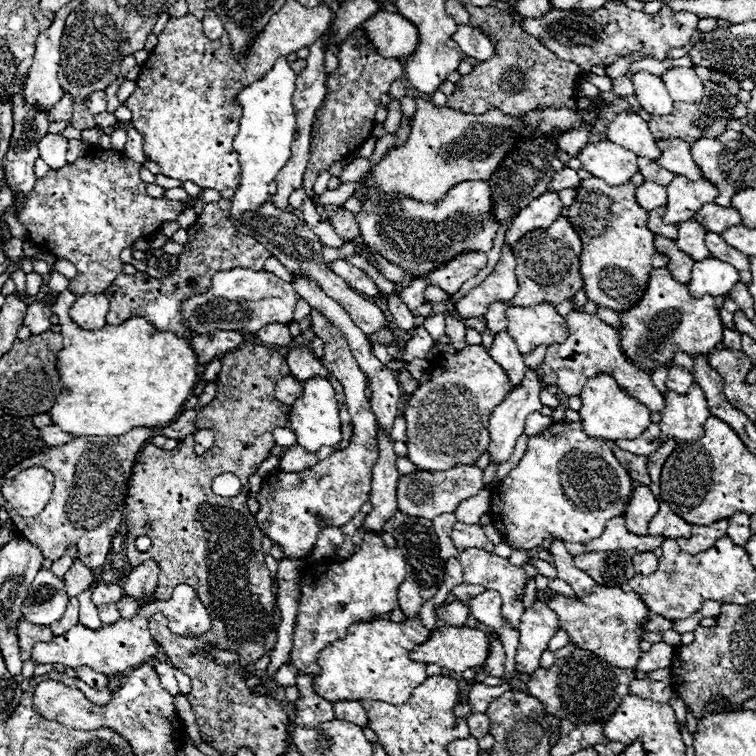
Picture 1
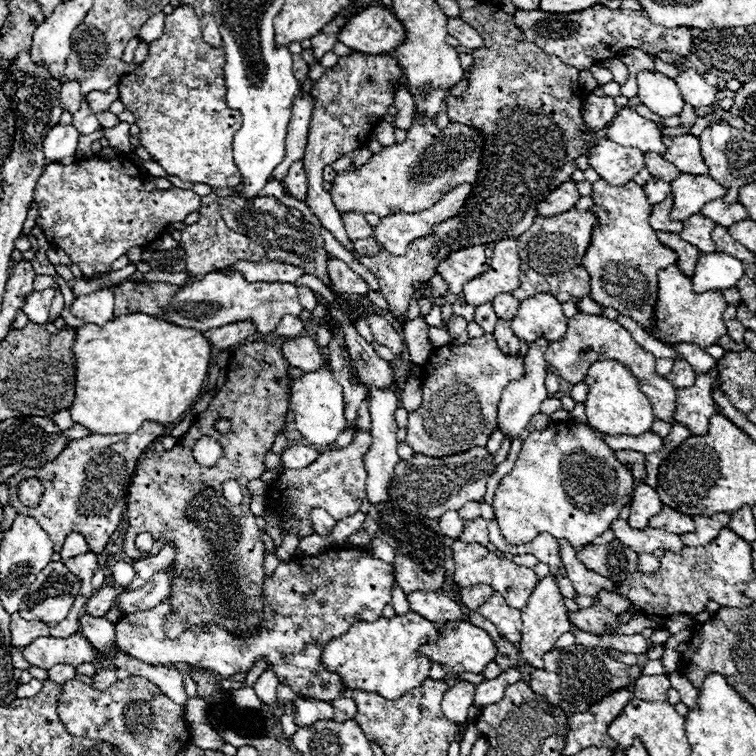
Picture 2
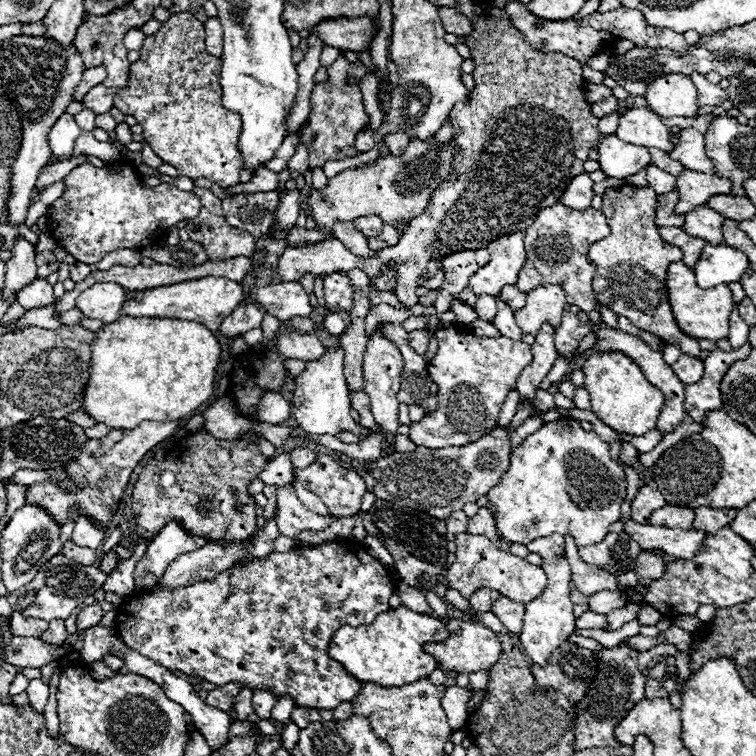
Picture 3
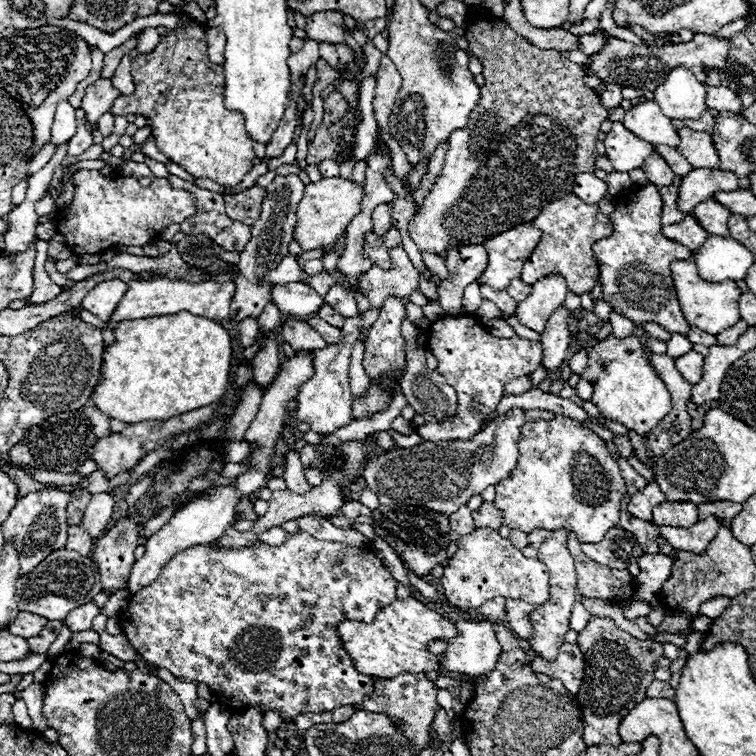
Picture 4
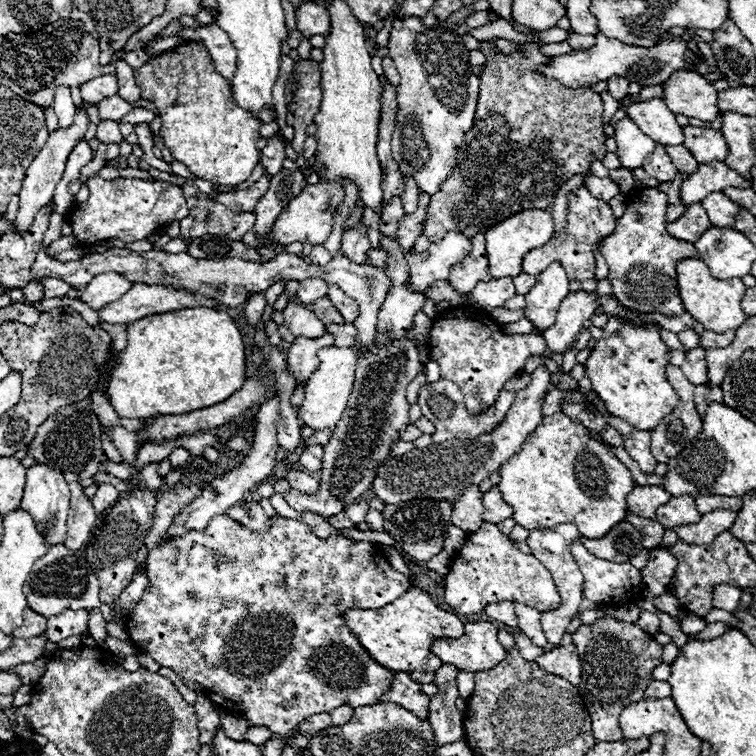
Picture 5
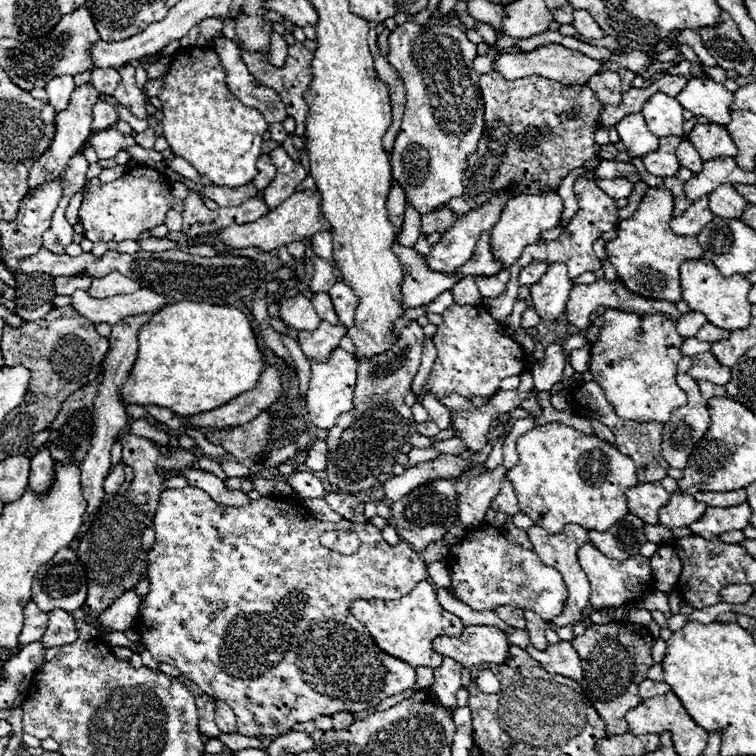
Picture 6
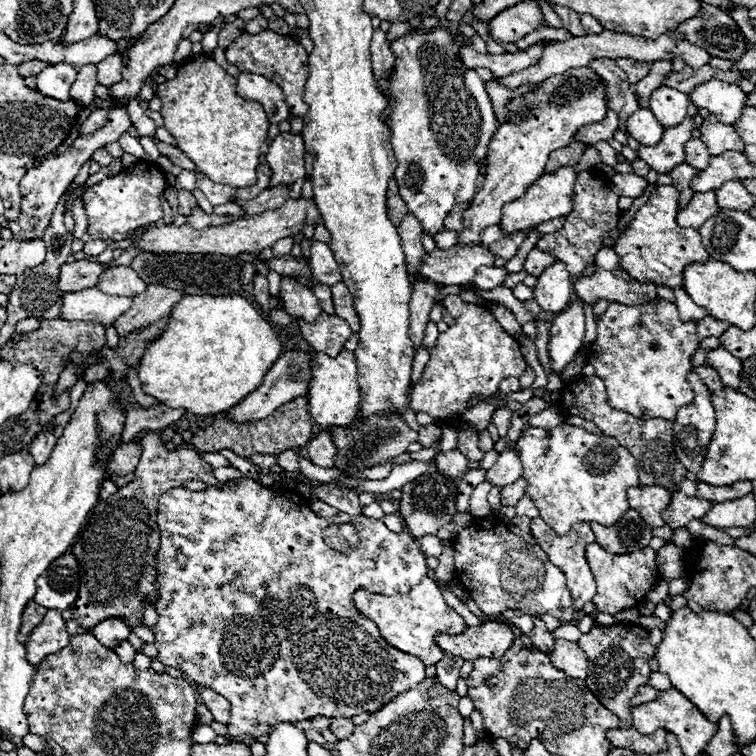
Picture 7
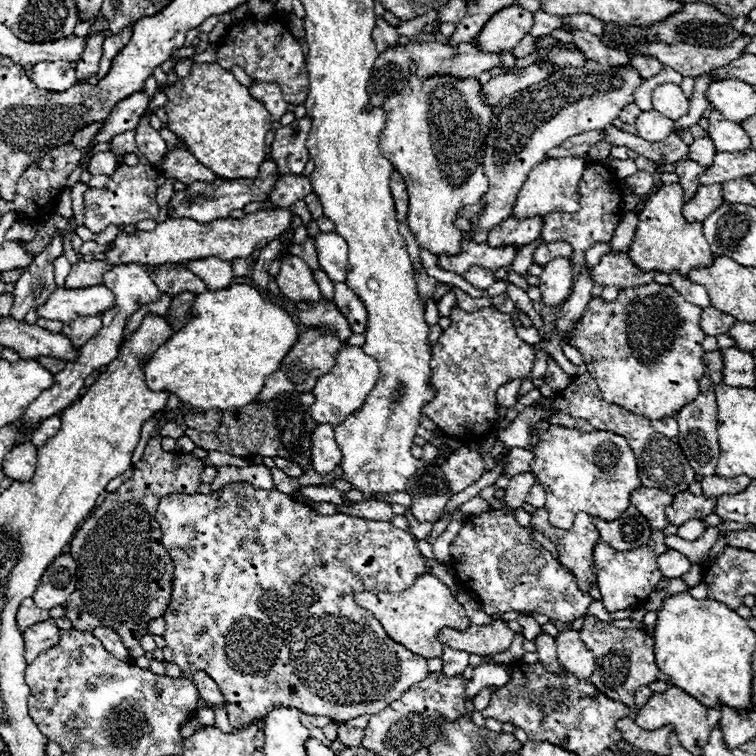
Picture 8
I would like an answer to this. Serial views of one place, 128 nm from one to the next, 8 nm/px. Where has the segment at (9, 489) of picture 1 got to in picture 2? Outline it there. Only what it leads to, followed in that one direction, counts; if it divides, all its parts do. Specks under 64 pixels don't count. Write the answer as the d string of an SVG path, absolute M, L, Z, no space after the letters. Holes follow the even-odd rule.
M34 478L24 480L24 482L18 486L18 496L20 496L22 504L30 504L30 506L38 504L40 494L42 494L42 484L40 484L38 480L34 480Z

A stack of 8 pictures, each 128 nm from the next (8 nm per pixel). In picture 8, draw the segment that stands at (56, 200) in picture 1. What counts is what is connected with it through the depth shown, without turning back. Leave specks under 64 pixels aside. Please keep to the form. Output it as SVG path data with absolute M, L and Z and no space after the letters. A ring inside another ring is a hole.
M120 164L110 176L108 186L104 190L90 188L84 192L84 226L90 228L94 234L102 232L106 226L126 226L136 224L140 220L154 220L160 212L156 204L156 170L144 164L126 166Z

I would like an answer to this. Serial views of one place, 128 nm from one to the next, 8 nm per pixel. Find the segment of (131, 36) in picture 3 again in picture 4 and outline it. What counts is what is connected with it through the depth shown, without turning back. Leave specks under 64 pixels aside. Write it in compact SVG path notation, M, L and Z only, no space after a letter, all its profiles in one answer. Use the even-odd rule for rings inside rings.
M148 28L148 30L144 30L144 34L138 38L136 50L138 50L140 54L152 52L152 50L158 46L158 42L160 42L160 34L156 32L156 28Z

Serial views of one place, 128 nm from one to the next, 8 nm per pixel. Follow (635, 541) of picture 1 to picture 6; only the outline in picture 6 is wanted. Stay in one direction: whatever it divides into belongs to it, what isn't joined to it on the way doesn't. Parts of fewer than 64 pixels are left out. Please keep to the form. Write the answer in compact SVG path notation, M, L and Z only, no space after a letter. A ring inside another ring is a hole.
M738 504L734 508L706 508L702 520L690 524L694 536L702 536L706 540L718 538L722 532L744 530L750 522L750 504Z

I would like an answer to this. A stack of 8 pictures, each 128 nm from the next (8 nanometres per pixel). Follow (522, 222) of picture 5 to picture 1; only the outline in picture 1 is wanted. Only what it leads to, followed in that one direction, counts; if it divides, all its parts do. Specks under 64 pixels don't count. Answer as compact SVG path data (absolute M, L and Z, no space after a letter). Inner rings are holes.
M504 244L502 256L496 262L494 270L486 276L484 282L480 282L462 300L458 300L456 312L460 314L460 318L478 318L486 314L492 302L498 302L498 300L510 302L516 292L518 292L516 256L512 248Z

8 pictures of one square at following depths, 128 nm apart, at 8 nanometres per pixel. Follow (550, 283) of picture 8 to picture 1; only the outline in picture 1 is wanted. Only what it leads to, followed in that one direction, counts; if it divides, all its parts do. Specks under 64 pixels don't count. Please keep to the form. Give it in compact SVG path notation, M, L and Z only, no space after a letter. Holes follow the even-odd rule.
M540 302L528 308L510 306L506 316L510 322L506 332L510 332L522 354L530 354L536 346L542 344L560 344L568 336L566 320L548 302Z

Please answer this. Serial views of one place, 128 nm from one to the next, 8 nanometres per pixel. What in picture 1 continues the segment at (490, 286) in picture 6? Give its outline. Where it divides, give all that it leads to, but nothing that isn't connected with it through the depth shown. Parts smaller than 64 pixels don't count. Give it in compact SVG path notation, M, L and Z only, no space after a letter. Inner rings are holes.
M502 330L494 336L494 342L490 346L490 356L494 356L494 360L498 360L498 364L502 364L506 368L506 374L510 376L514 386L518 386L522 382L526 364L522 360L522 354L518 352L514 340L510 340L506 330Z

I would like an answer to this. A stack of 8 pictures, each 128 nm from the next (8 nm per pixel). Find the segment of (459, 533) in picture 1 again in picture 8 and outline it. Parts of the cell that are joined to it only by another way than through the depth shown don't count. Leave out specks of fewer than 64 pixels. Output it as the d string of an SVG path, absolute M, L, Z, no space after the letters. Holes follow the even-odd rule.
M524 472L524 474L518 474L510 480L510 484L504 488L506 494L504 494L504 502L512 508L522 508L524 506L524 498L528 496L530 488L534 486L536 478L530 474L530 472Z

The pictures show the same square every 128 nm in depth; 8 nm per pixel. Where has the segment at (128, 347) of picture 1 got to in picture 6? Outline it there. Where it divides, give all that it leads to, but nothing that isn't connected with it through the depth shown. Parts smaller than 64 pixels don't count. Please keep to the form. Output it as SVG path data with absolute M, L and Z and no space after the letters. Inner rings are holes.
M180 300L176 304L168 304L158 312L158 316L154 316L150 324L142 326L138 342L140 342L138 358L130 370L128 382L122 388L124 402L140 406L154 404L170 408L174 414L182 416L194 416L200 412L220 408L226 402L240 396L242 392L252 390L258 384L258 378L266 362L266 356L258 346L258 338L254 334L248 316L234 306L214 306L192 300Z

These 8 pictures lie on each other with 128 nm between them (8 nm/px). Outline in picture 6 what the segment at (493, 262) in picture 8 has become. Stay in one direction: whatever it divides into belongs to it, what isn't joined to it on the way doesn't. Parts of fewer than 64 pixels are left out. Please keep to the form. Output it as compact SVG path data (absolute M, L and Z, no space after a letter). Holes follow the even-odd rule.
M394 244L394 254L400 258L400 264L406 274L402 290L406 308L430 304L438 294L450 290L458 280L462 280L462 276L454 272L434 272L432 268L428 268L426 256L412 248Z

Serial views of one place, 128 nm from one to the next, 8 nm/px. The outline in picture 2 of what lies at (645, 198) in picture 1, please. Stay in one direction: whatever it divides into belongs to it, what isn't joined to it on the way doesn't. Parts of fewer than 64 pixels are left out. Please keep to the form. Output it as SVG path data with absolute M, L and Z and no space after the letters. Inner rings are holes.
M652 176L652 178L644 184L644 192L646 192L646 198L648 198L652 204L658 204L658 202L662 202L662 200L666 200L666 198L670 196L670 184Z

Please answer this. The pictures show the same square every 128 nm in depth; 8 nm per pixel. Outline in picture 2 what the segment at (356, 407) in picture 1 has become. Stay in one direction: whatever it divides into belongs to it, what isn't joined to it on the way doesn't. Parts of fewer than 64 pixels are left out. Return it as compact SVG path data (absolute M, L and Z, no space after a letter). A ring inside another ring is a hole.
M358 430L350 446L340 448L340 450L322 452L318 460L314 460L314 464L300 468L300 470L286 470L276 482L272 482L268 486L268 500L270 500L270 506L278 512L280 528L282 528L284 514L294 512L302 520L302 528L298 530L300 538L308 536L310 532L314 532L310 526L310 518L308 518L308 512L314 506L326 508L326 512L330 512L334 520L344 520L356 514L360 510L362 500L366 500L366 470L364 470L362 458L366 450L370 448L370 444L372 444L370 432Z

